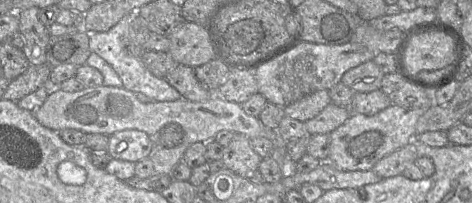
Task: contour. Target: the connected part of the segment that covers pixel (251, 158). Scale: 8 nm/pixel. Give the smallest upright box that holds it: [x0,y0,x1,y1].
[221,134,262,178]

